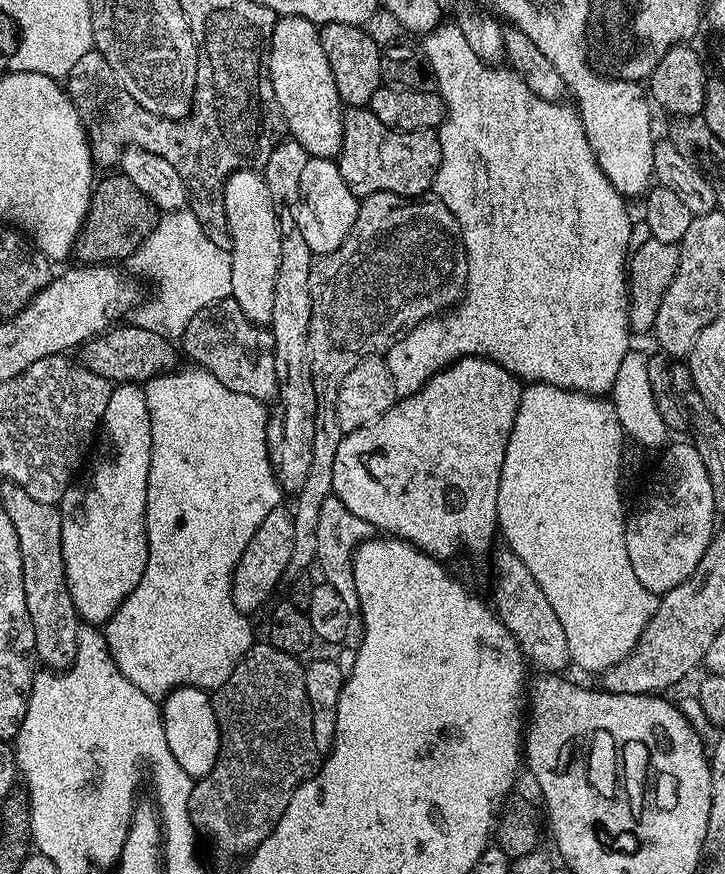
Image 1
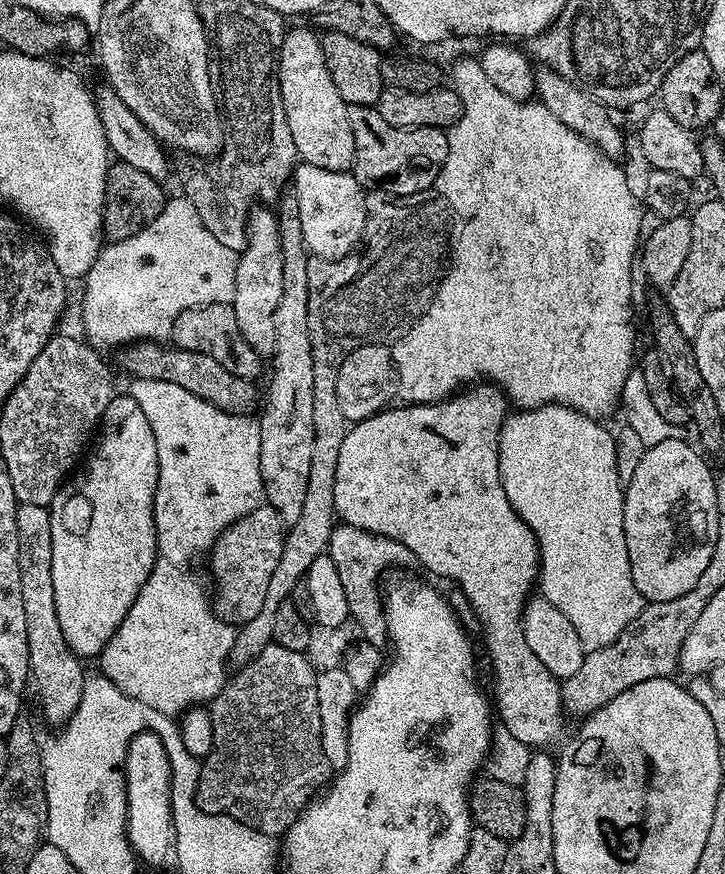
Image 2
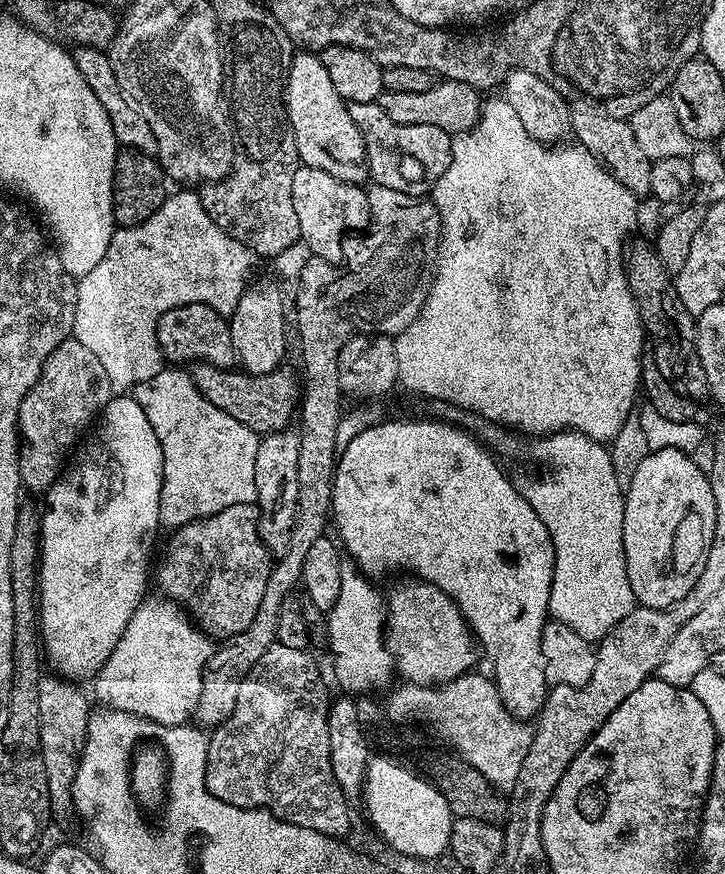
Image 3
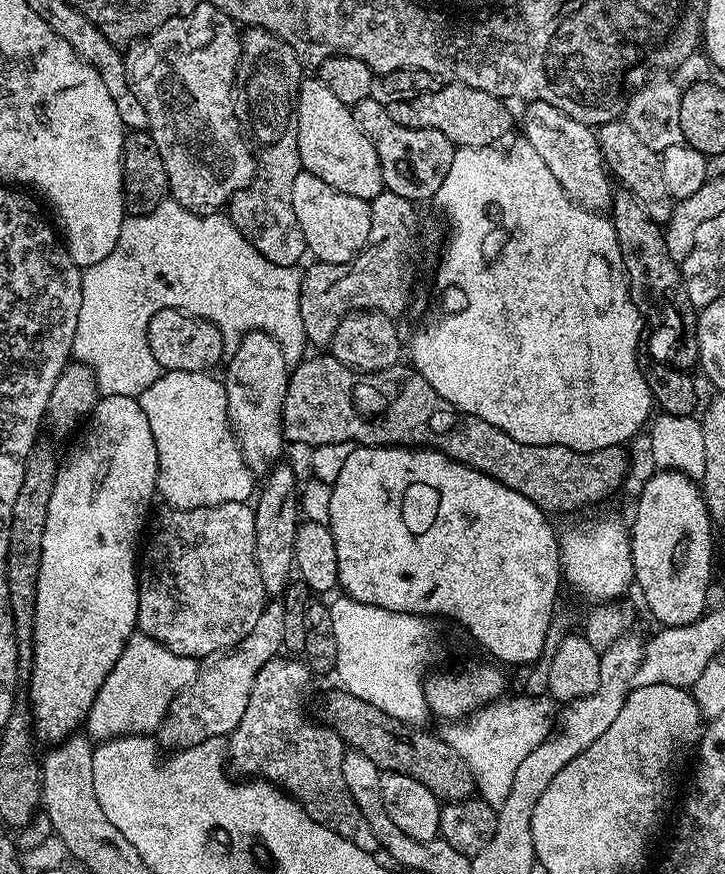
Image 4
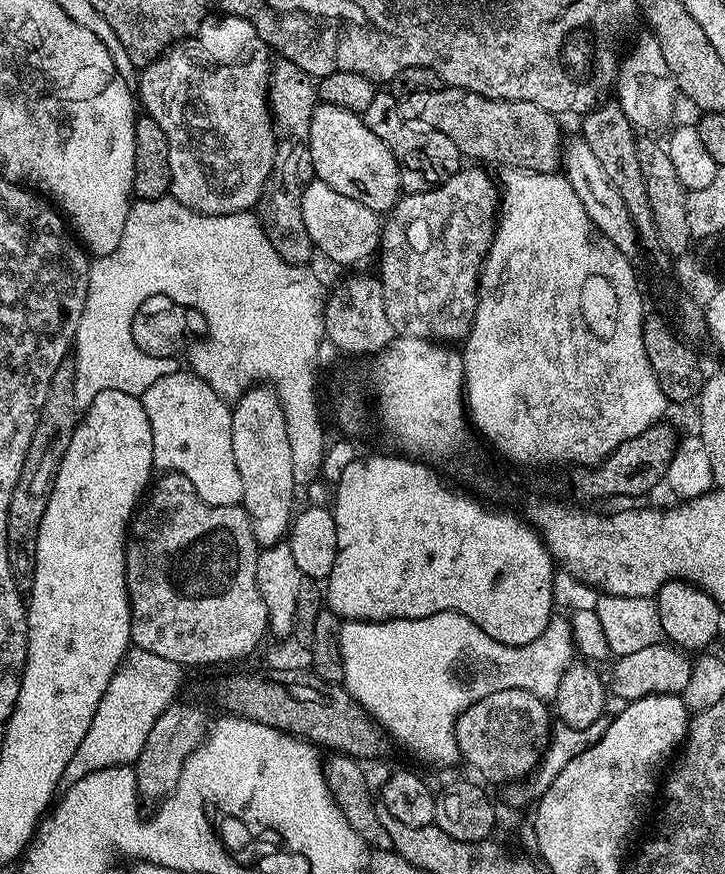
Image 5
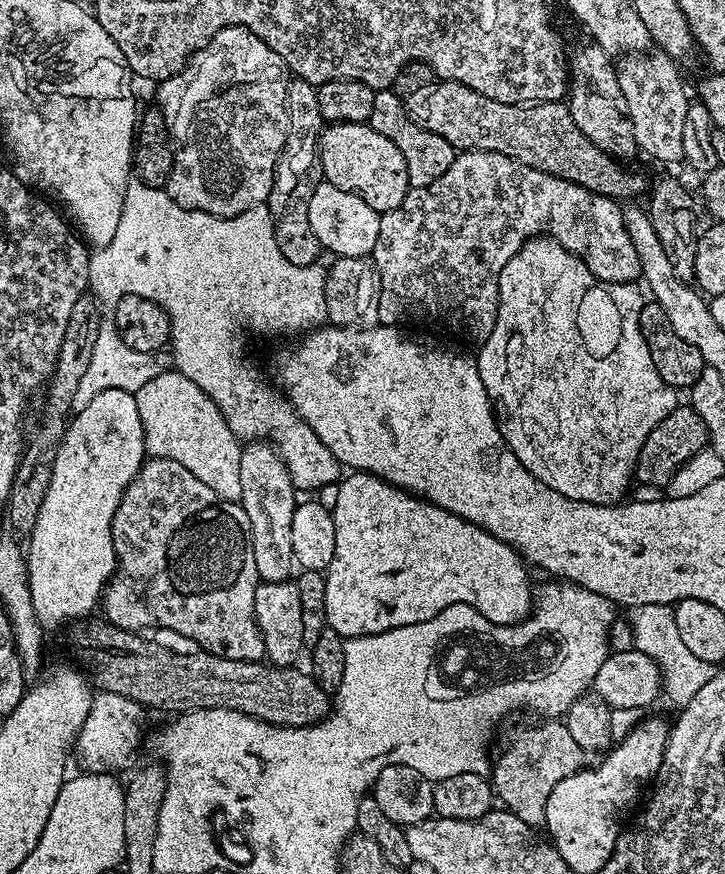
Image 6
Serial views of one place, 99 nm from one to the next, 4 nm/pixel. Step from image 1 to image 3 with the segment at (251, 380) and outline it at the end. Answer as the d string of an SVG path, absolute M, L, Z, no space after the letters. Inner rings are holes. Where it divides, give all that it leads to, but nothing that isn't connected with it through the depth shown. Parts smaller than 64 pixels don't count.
M187 304L166 310L166 314L156 319L156 341L161 357L172 366L191 366L197 363L213 364L216 368L232 368L237 363L226 316L206 304Z

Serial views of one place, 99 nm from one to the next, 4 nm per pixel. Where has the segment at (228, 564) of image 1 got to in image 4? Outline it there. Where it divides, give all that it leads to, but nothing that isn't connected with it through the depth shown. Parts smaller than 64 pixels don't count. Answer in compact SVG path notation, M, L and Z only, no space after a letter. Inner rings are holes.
M164 370L138 398L158 446L156 490L172 510L248 502L254 496L254 473L246 466L228 421L226 390L210 377L208 372ZM134 634L126 642L114 670L106 674L102 690L94 698L86 717L86 732L93 741L103 742L117 736L143 736L159 729L168 712L170 702L190 682L194 682L197 657L174 654L154 638Z

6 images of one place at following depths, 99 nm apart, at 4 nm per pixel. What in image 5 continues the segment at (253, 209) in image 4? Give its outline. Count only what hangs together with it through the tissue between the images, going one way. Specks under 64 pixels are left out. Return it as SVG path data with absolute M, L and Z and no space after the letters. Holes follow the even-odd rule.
M283 58L273 63L268 73L268 107L276 130L276 153L272 173L268 175L268 185L260 196L258 215L260 224L276 253L288 264L307 265L314 256L312 239L302 222L302 194L314 178L312 159L308 149L310 118L318 103L318 84L294 62Z

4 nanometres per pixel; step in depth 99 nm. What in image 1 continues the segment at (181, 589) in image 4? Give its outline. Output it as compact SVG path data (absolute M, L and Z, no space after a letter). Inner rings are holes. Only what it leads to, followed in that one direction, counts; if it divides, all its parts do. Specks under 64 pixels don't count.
M281 506L270 510L262 521L262 526L254 530L254 536L250 538L250 544L242 554L242 558L236 566L236 572L232 575L232 601L237 610L245 614L253 614L264 603L267 605L273 599L272 591L276 583L283 578L284 572L289 571L288 563L292 557L294 546L294 518L293 509Z

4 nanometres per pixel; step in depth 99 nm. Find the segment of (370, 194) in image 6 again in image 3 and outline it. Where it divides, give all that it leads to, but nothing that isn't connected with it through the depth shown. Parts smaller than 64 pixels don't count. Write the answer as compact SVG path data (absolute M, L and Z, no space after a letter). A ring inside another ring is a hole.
M300 50L293 55L288 79L284 81L284 105L303 167L326 170L326 174L351 184L363 185L369 179L362 134L354 126L348 104L334 90L317 53Z

